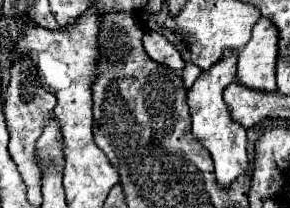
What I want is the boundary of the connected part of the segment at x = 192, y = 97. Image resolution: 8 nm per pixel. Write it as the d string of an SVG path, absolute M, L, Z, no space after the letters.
M225 51L223 59L217 61L211 69L203 71L195 85L191 87L191 91L187 93L187 103L189 103L189 111L193 117L193 135L203 143L203 147L211 153L213 161L215 161L215 175L217 175L217 183L221 187L231 185L231 181L235 177L239 177L241 173L247 171L249 167L249 159L247 159L247 135L245 135L245 127L235 123L231 119L229 107L223 101L223 89L235 81L237 75L237 51Z

